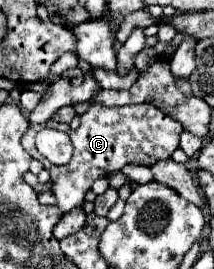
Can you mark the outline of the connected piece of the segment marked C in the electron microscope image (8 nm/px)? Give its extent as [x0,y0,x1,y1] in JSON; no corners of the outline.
[23,103,183,213]

